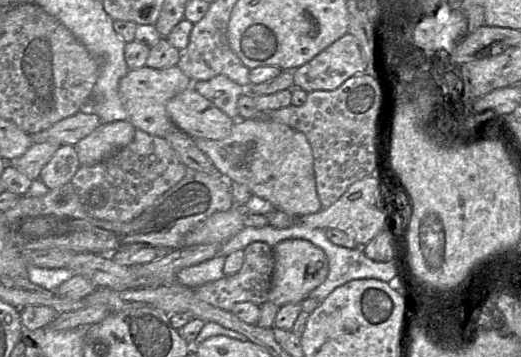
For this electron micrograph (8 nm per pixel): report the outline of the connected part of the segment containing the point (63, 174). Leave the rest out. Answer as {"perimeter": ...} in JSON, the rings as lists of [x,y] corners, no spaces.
{"perimeter":[[[60,145],[38,178],[49,188],[55,189],[70,182],[80,167],[77,151],[73,145]]]}

